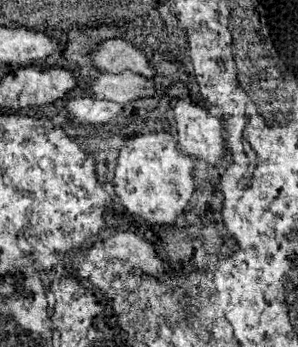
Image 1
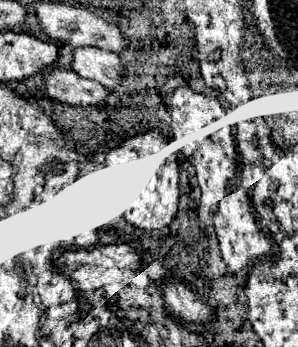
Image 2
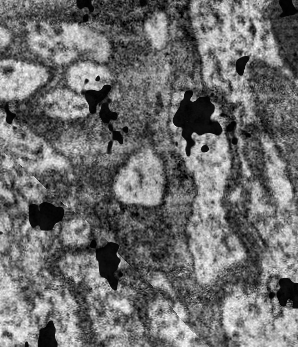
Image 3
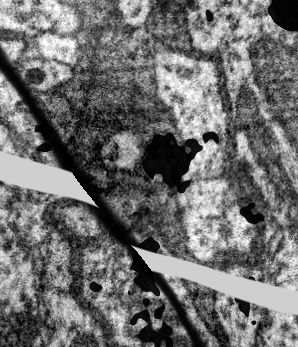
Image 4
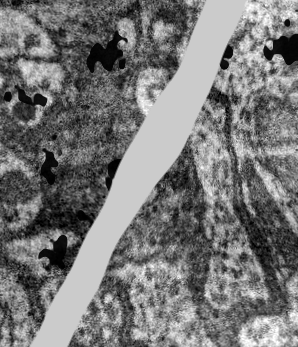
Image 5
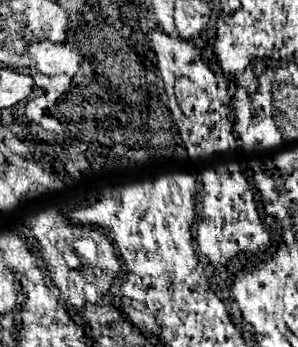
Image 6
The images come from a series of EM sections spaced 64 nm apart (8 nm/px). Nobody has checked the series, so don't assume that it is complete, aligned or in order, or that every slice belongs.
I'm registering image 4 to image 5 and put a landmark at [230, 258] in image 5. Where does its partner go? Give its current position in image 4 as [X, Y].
[218, 218]

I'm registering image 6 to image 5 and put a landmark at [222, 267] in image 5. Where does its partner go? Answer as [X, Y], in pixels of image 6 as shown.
[211, 207]

